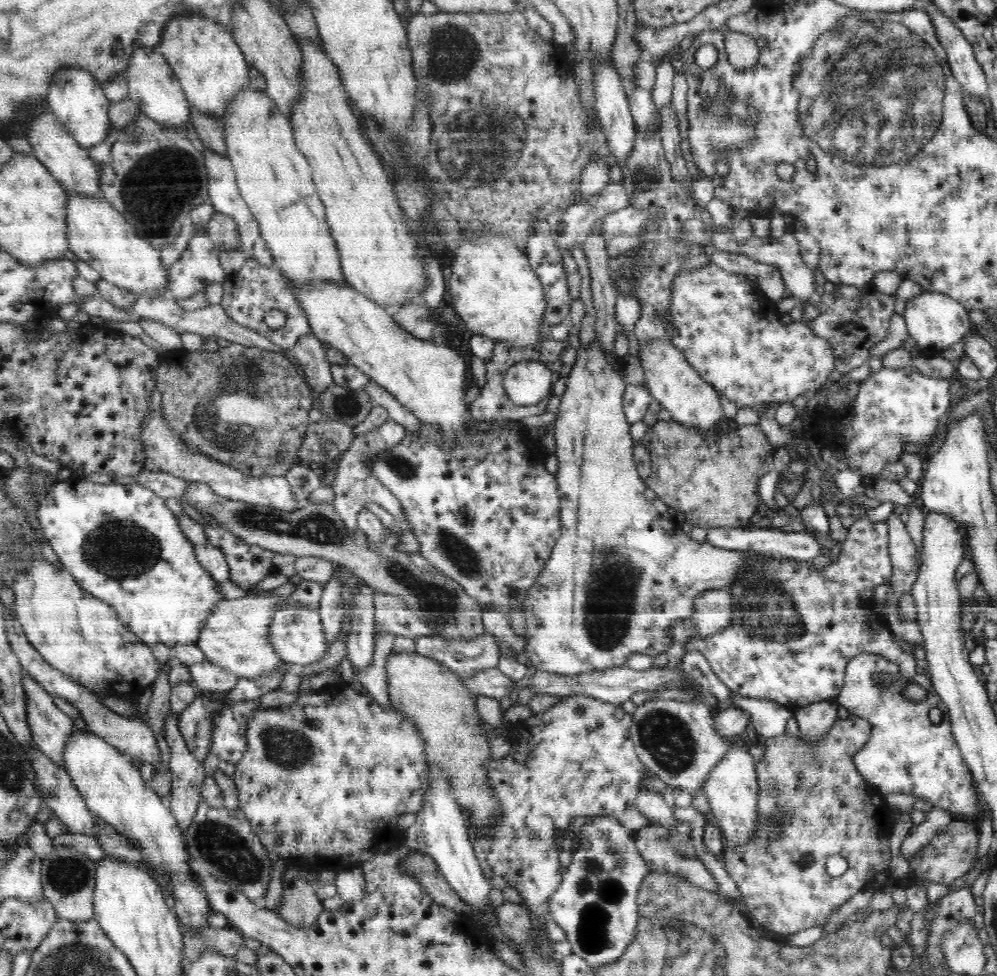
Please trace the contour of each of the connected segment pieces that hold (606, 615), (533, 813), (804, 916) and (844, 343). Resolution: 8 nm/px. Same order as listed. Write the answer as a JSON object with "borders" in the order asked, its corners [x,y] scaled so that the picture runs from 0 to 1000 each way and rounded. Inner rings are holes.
{"borders":[[[[596,349],[595,352],[582,356],[579,359],[578,369],[576,373],[568,379],[571,382],[570,390],[568,391],[568,399],[563,406],[562,416],[560,418],[560,422],[555,432],[555,444],[557,449],[557,457],[556,465],[558,469],[562,473],[561,482],[558,486],[557,490],[559,491],[559,504],[562,510],[562,534],[563,534],[563,548],[558,553],[558,557],[550,572],[547,575],[547,578],[542,584],[542,587],[538,590],[538,598],[535,599],[535,602],[530,605],[530,613],[526,616],[527,625],[526,631],[528,632],[528,640],[527,640],[527,652],[528,657],[528,671],[532,673],[532,682],[536,682],[540,688],[550,689],[550,691],[556,691],[558,693],[568,693],[569,695],[576,695],[576,693],[584,693],[584,691],[590,691],[592,689],[606,689],[612,684],[618,683],[626,683],[626,676],[634,670],[634,668],[648,668],[648,670],[660,670],[660,668],[666,668],[666,666],[670,666],[672,664],[672,660],[674,660],[674,654],[670,654],[670,643],[676,639],[676,635],[680,635],[680,633],[688,633],[688,631],[692,631],[693,627],[696,626],[696,617],[705,610],[712,608],[713,606],[725,606],[726,603],[732,602],[739,597],[738,594],[742,594],[742,592],[746,592],[750,586],[752,586],[752,582],[764,582],[764,580],[768,580],[770,578],[770,574],[772,571],[770,569],[765,570],[757,570],[754,567],[750,567],[750,565],[737,565],[737,564],[728,564],[727,561],[720,561],[714,559],[712,556],[708,554],[700,554],[699,551],[693,551],[690,548],[686,547],[682,542],[678,541],[677,535],[674,530],[674,525],[671,518],[666,515],[666,513],[661,512],[657,505],[650,501],[650,498],[647,496],[646,491],[640,487],[640,483],[638,483],[637,474],[635,473],[635,462],[636,455],[634,454],[634,447],[632,446],[632,434],[629,431],[627,422],[625,421],[625,404],[628,398],[629,391],[626,389],[626,384],[622,381],[620,371],[620,365],[618,365],[618,372],[614,372],[612,370],[612,366],[610,366],[610,362],[604,358],[604,353],[602,353],[602,349]]],[[[576,710],[568,719],[558,721],[550,727],[544,736],[546,740],[534,746],[536,756],[528,756],[528,752],[518,752],[512,760],[516,765],[504,778],[492,778],[487,781],[489,790],[488,805],[496,818],[496,834],[488,847],[473,845],[473,831],[466,829],[465,840],[469,848],[470,862],[477,874],[477,879],[483,888],[485,900],[505,898],[511,903],[512,909],[526,916],[526,928],[538,934],[548,945],[548,932],[552,932],[550,918],[556,916],[564,906],[565,895],[560,885],[560,873],[564,871],[562,865],[566,861],[566,848],[570,848],[576,836],[588,834],[614,834],[633,853],[637,861],[638,871],[648,882],[650,891],[669,890],[669,893],[680,895],[686,902],[701,907],[706,911],[718,911],[720,905],[716,898],[708,890],[701,880],[687,879],[677,872],[670,860],[669,849],[656,844],[650,837],[644,836],[639,829],[638,817],[644,809],[644,799],[652,797],[654,791],[649,789],[646,782],[639,776],[635,766],[631,749],[634,734],[626,732],[622,721],[604,721],[597,714],[586,710]]],[[[841,725],[843,735],[837,745],[825,756],[816,760],[803,758],[802,753],[781,753],[767,758],[766,777],[758,783],[760,846],[754,855],[752,865],[728,865],[722,881],[731,898],[738,905],[743,921],[753,941],[765,950],[785,961],[792,957],[825,947],[838,930],[845,929],[887,889],[895,883],[893,871],[893,848],[883,848],[881,816],[873,811],[869,799],[856,787],[855,775],[869,760],[874,751],[874,742]],[[843,875],[851,882],[851,889],[841,899],[828,893],[828,880]]],[[[876,288],[865,293],[841,292],[831,294],[822,305],[817,306],[821,323],[810,332],[820,343],[830,349],[837,358],[837,379],[849,383],[873,369],[877,352],[891,346],[893,326],[897,324],[899,303],[884,300]]]]}

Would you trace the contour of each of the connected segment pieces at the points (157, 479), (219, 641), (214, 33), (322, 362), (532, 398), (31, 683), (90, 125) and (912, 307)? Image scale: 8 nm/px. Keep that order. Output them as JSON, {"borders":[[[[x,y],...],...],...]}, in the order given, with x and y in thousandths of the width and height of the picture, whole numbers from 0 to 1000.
{"borders":[[[[146,480],[143,486],[133,493],[145,500],[148,500],[149,502],[152,502],[163,512],[176,510],[180,513],[183,508],[187,506],[189,498],[191,498],[191,494],[175,489],[168,484],[154,484],[146,482]]],[[[289,594],[277,605],[269,605],[269,609],[248,609],[244,613],[218,617],[206,631],[198,650],[197,661],[205,667],[206,676],[234,689],[240,695],[257,695],[286,682],[287,679],[274,670],[273,663],[269,660],[268,644],[277,625],[285,620],[285,615],[296,605],[297,599]]],[[[181,16],[175,18],[164,33],[164,39],[158,51],[174,70],[174,76],[181,83],[191,109],[205,118],[223,122],[229,102],[242,90],[248,87],[251,80],[251,67],[247,64],[242,50],[237,46],[231,33],[207,25],[201,16]]],[[[312,340],[303,344],[291,358],[291,362],[304,377],[303,385],[309,395],[319,404],[323,404],[327,398],[335,393],[332,374],[325,368],[327,355]]],[[[524,370],[508,380],[504,391],[513,397],[511,408],[518,415],[530,416],[551,406],[554,379],[544,372]]],[[[28,689],[21,691],[21,705],[25,711],[25,736],[34,761],[64,789],[61,768],[76,748],[72,735],[54,722],[53,713]]],[[[68,70],[68,72],[60,72],[56,78],[53,76],[49,83],[47,107],[56,120],[64,125],[63,128],[83,153],[100,148],[108,139],[111,129],[109,123],[110,105],[102,87],[95,81],[95,78],[92,78],[91,74],[78,74],[74,70]]],[[[926,298],[923,302],[911,306],[906,325],[913,344],[922,352],[924,359],[936,357],[945,361],[951,355],[963,350],[971,339],[978,336],[972,327],[972,318],[954,303],[945,300]]]]}

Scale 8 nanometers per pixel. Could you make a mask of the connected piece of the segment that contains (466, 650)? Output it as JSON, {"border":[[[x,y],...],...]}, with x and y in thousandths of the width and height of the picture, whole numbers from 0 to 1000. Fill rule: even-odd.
{"border":[[[488,647],[475,656],[420,652],[415,660],[416,668],[443,679],[462,695],[473,695],[481,686],[499,683],[503,671],[495,653]]]}

